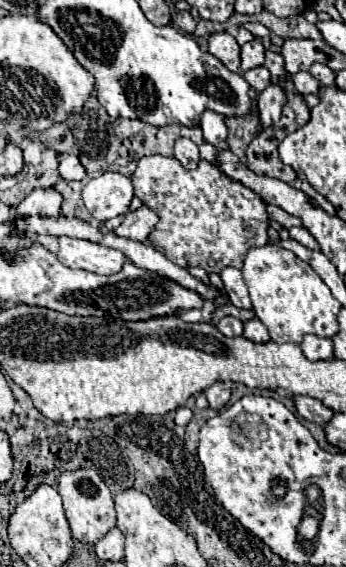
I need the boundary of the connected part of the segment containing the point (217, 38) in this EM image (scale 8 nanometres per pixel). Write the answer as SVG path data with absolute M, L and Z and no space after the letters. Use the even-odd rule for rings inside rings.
M228 32L210 34L208 52L214 54L228 70L240 72L240 46L232 34Z

